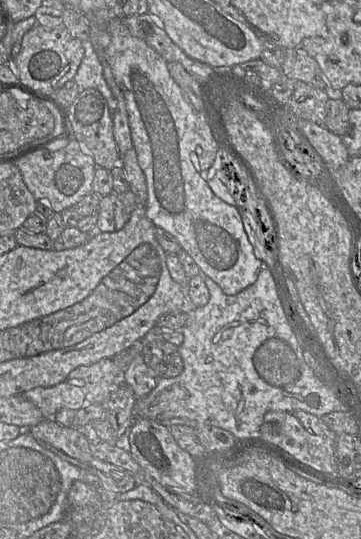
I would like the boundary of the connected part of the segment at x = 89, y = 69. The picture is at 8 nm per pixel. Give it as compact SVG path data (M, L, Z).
M90 40L82 41L82 45L84 48L84 56L83 56L83 59L81 61L81 64L80 64L75 76L73 78L73 81L78 86L78 93L80 91L82 91L84 89L88 89L88 88L93 88L93 89L98 90L103 95L103 97L106 99L109 109L110 109L110 112L113 116L113 113L116 109L116 99L104 78L103 66L100 61L100 58L97 55L97 53L95 52Z

